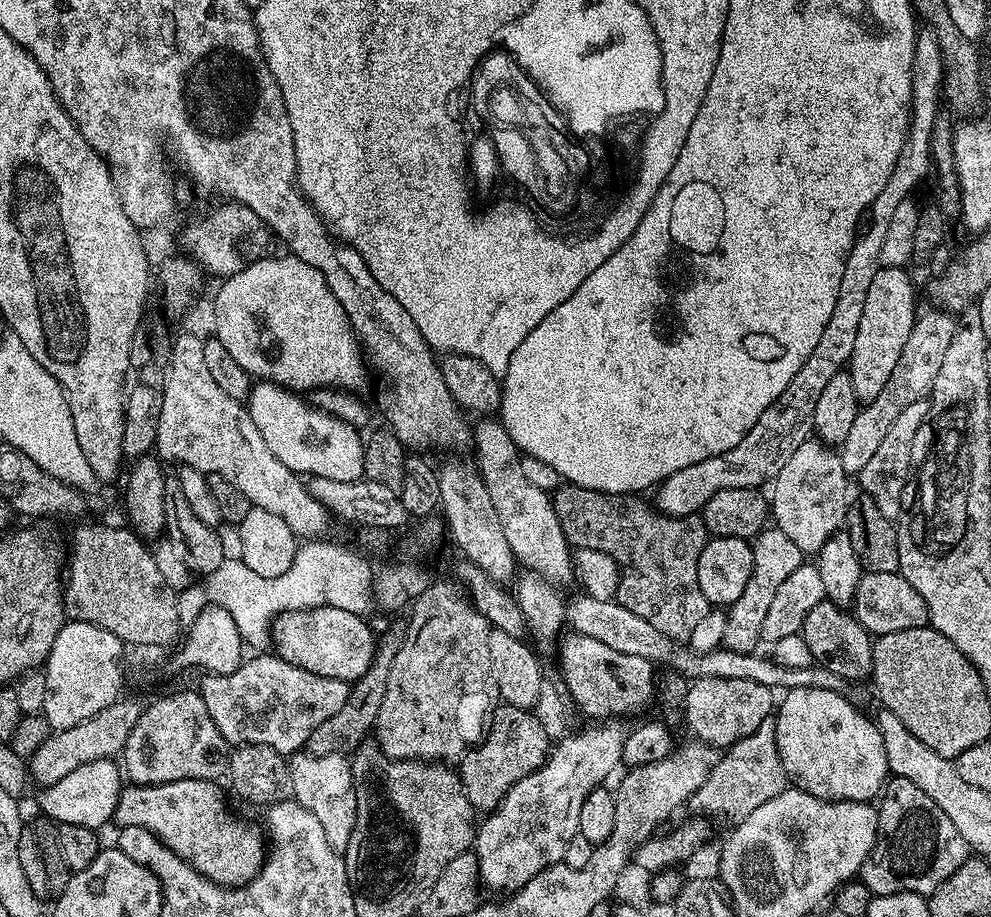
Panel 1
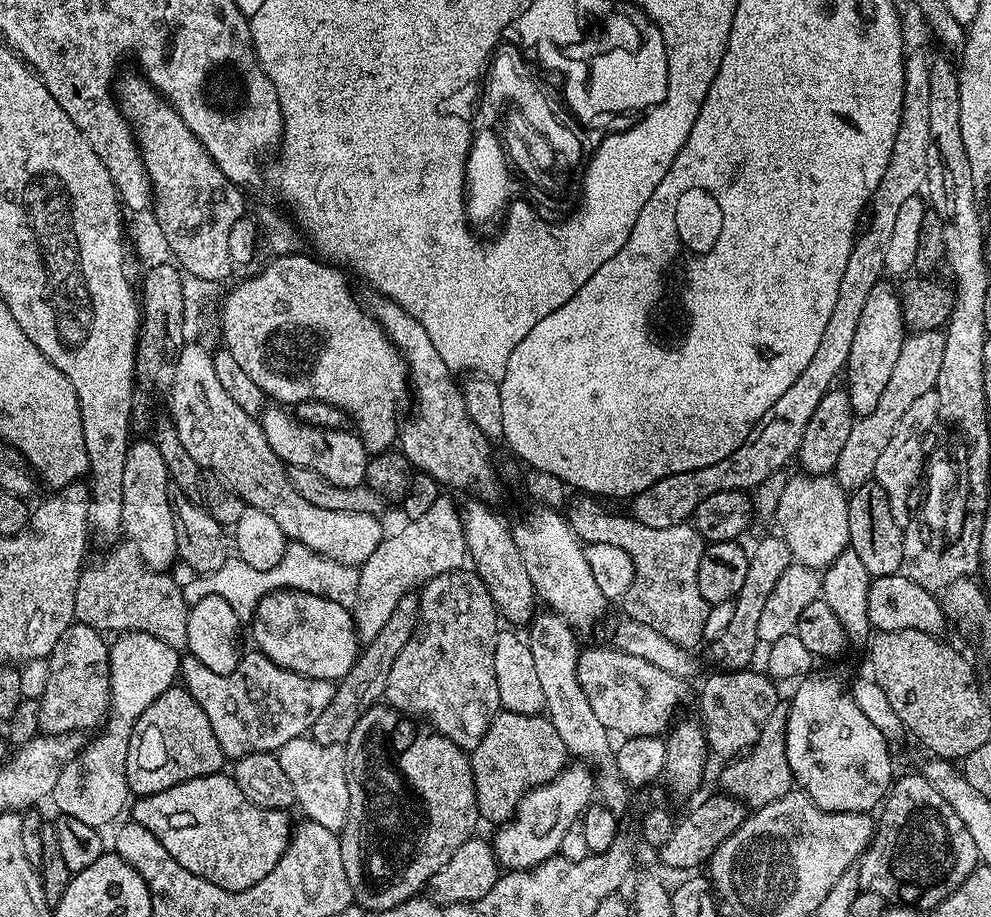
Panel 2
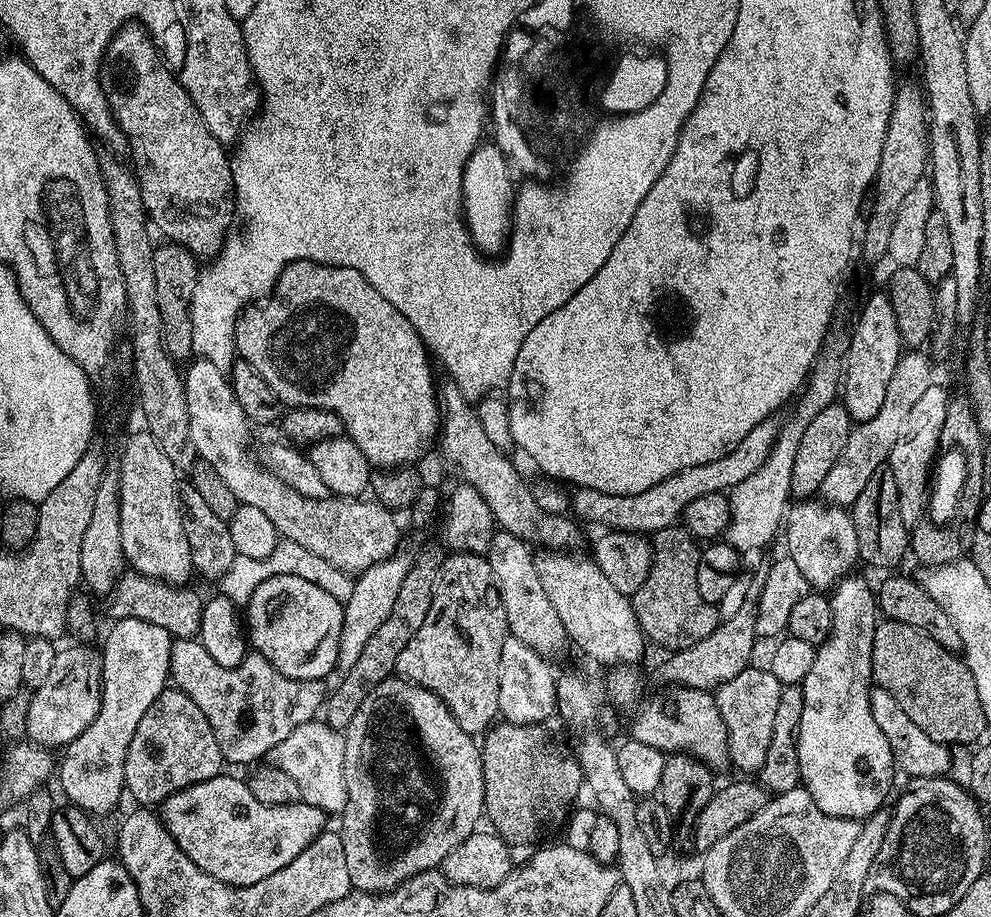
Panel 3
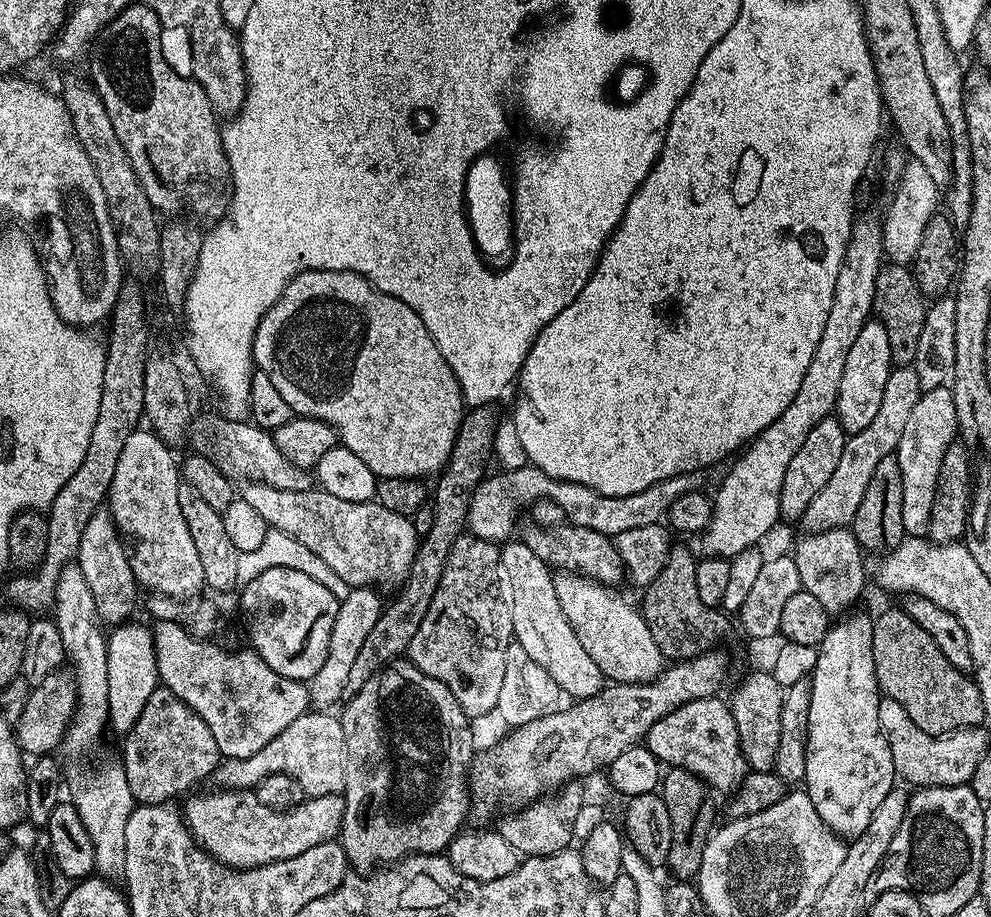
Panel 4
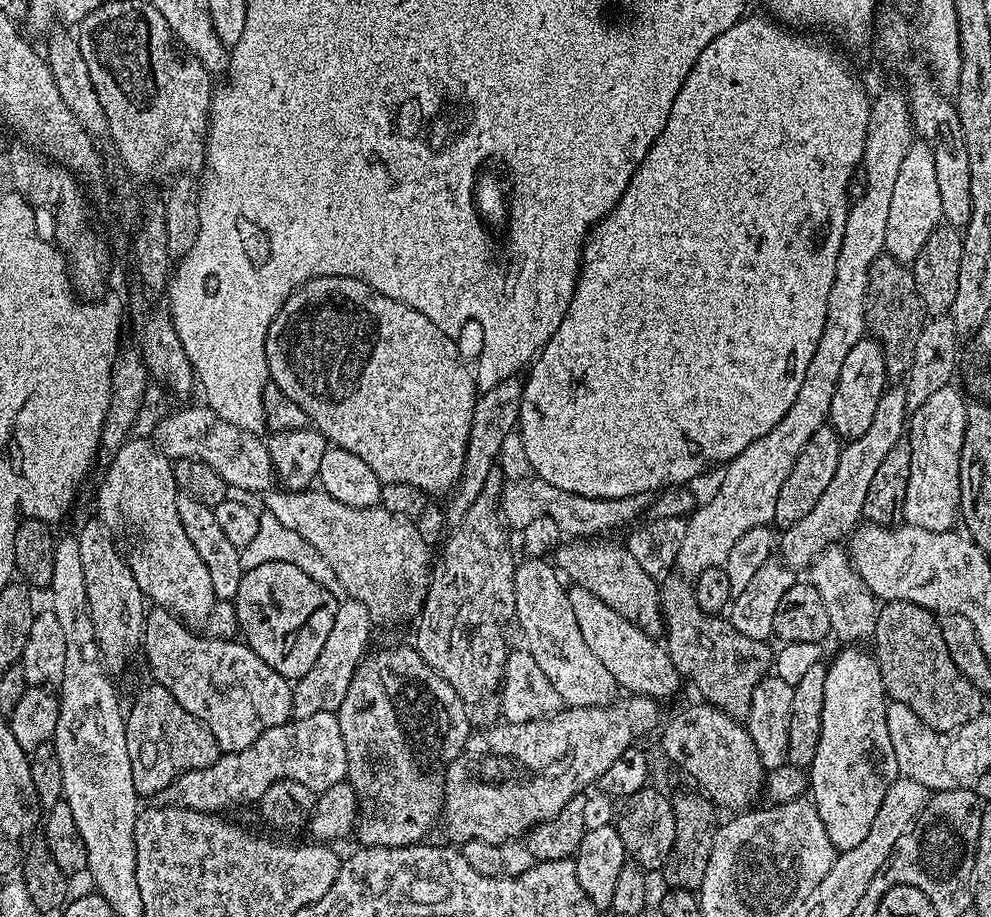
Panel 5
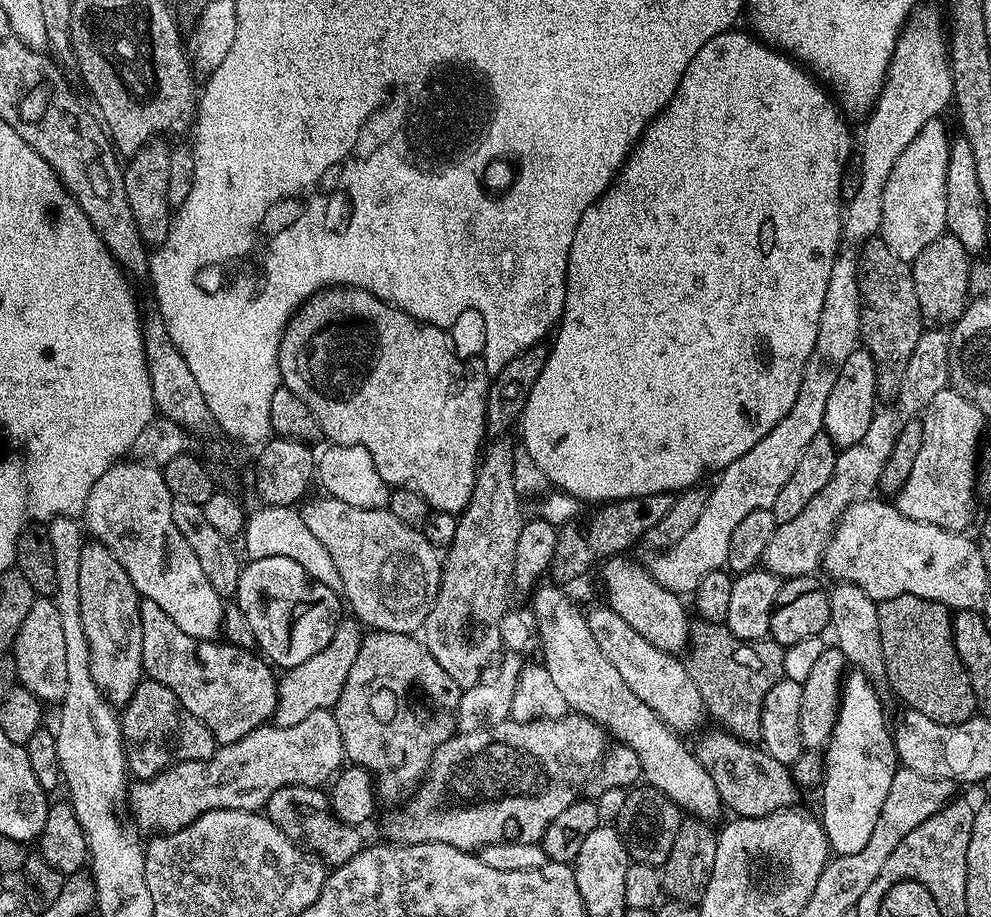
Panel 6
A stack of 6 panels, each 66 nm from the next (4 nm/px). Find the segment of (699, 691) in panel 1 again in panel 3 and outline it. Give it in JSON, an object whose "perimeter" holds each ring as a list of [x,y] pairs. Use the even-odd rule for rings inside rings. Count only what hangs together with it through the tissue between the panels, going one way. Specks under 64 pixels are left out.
{"perimeter":[[[750,666],[746,670],[742,670],[742,674],[730,678],[730,682],[726,682],[722,687],[715,689],[714,692],[718,714],[722,714],[722,722],[726,726],[728,758],[731,767],[733,769],[735,767],[741,768],[744,771],[741,773],[744,774],[759,773],[766,762],[766,750],[770,750],[770,738],[774,734],[774,713],[778,711],[778,698],[782,687],[778,682],[778,678],[774,678],[774,674],[767,667],[756,667]]]}

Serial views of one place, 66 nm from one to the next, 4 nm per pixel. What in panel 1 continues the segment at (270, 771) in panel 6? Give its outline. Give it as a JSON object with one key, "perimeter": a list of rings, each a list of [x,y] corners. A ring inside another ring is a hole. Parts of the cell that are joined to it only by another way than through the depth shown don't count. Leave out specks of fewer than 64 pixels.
{"perimeter":[[[301,750],[288,760],[292,794],[297,804],[302,805],[314,818],[318,818],[333,850],[344,853],[354,830],[356,817],[356,799],[352,781],[352,765],[348,756],[326,754],[315,756],[312,752]]]}

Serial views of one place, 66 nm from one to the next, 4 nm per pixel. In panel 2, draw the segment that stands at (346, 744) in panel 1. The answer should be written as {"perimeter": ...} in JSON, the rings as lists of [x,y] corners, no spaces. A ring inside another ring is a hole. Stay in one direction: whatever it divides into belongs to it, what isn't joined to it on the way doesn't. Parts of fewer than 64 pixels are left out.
{"perimeter":[[[415,591],[407,592],[402,598],[402,602],[398,602],[398,606],[394,606],[394,614],[390,614],[386,626],[382,626],[382,631],[376,637],[370,638],[368,644],[363,645],[354,666],[350,666],[348,673],[336,684],[334,698],[330,698],[330,706],[326,706],[326,710],[322,710],[322,715],[318,718],[318,722],[314,722],[310,733],[312,739],[323,744],[343,746],[348,743],[354,726],[358,726],[358,718],[362,718],[362,714],[366,714],[366,710],[370,710],[385,699],[390,670],[394,666],[394,661],[398,659],[398,654],[402,654],[402,646],[406,646],[406,642],[410,642],[419,617],[420,597]]]}

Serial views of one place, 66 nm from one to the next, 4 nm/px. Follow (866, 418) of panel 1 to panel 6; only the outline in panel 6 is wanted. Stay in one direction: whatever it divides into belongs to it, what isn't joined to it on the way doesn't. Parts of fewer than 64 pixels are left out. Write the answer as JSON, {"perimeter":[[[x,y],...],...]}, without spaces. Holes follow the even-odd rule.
{"perimeter":[[[892,406],[877,407],[874,418],[870,422],[870,427],[866,430],[866,435],[859,442],[854,442],[854,446],[843,449],[837,455],[834,474],[830,478],[830,482],[826,482],[826,486],[822,486],[822,490],[818,490],[818,494],[814,494],[814,498],[810,498],[810,506],[806,506],[806,510],[802,510],[802,514],[798,514],[798,518],[790,518],[790,522],[777,524],[770,542],[766,542],[766,550],[762,561],[763,567],[781,578],[813,575],[817,571],[815,568],[819,569],[821,567],[824,551],[830,542],[832,531],[836,529],[836,523],[844,517],[847,508],[854,506],[859,500],[869,499],[877,491],[882,466],[886,466],[886,462],[890,458],[890,450],[894,450],[897,435],[897,409]]]}

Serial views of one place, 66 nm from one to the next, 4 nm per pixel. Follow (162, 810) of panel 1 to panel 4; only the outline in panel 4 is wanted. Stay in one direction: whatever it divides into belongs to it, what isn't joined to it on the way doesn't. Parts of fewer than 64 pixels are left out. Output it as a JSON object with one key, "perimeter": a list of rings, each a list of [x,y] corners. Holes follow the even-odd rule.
{"perimeter":[[[225,788],[211,791],[201,796],[189,795],[183,801],[182,820],[188,826],[191,839],[215,863],[229,870],[261,868],[298,858],[298,854],[306,854],[306,850],[314,850],[314,846],[336,840],[344,821],[344,798],[340,794],[305,798],[293,808],[277,810],[258,802],[252,790]]]}

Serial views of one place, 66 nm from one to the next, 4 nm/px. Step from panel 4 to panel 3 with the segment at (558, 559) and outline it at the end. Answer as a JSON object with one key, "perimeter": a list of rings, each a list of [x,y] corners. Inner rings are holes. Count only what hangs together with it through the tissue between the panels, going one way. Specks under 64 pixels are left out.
{"perimeter":[[[445,383],[438,395],[442,405],[442,419],[438,433],[440,456],[452,468],[460,471],[459,479],[482,494],[492,511],[492,519],[503,531],[514,534],[529,546],[540,550],[576,550],[580,544],[581,525],[567,515],[551,516],[534,502],[529,481],[520,477],[520,472],[507,459],[505,452],[498,450],[482,430],[475,407],[464,397],[454,383]]]}

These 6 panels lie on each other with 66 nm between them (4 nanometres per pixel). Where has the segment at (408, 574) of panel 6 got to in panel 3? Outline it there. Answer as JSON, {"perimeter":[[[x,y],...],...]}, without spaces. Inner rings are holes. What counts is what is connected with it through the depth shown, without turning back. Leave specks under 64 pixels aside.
{"perimeter":[[[195,359],[184,372],[190,438],[197,457],[214,466],[222,482],[230,486],[237,504],[255,506],[274,522],[277,533],[285,540],[296,540],[310,554],[326,558],[330,566],[349,574],[365,572],[370,566],[393,555],[400,544],[397,517],[380,504],[364,498],[305,498],[298,490],[290,490],[248,449],[250,422],[234,397],[231,381],[225,371],[209,360]]]}

